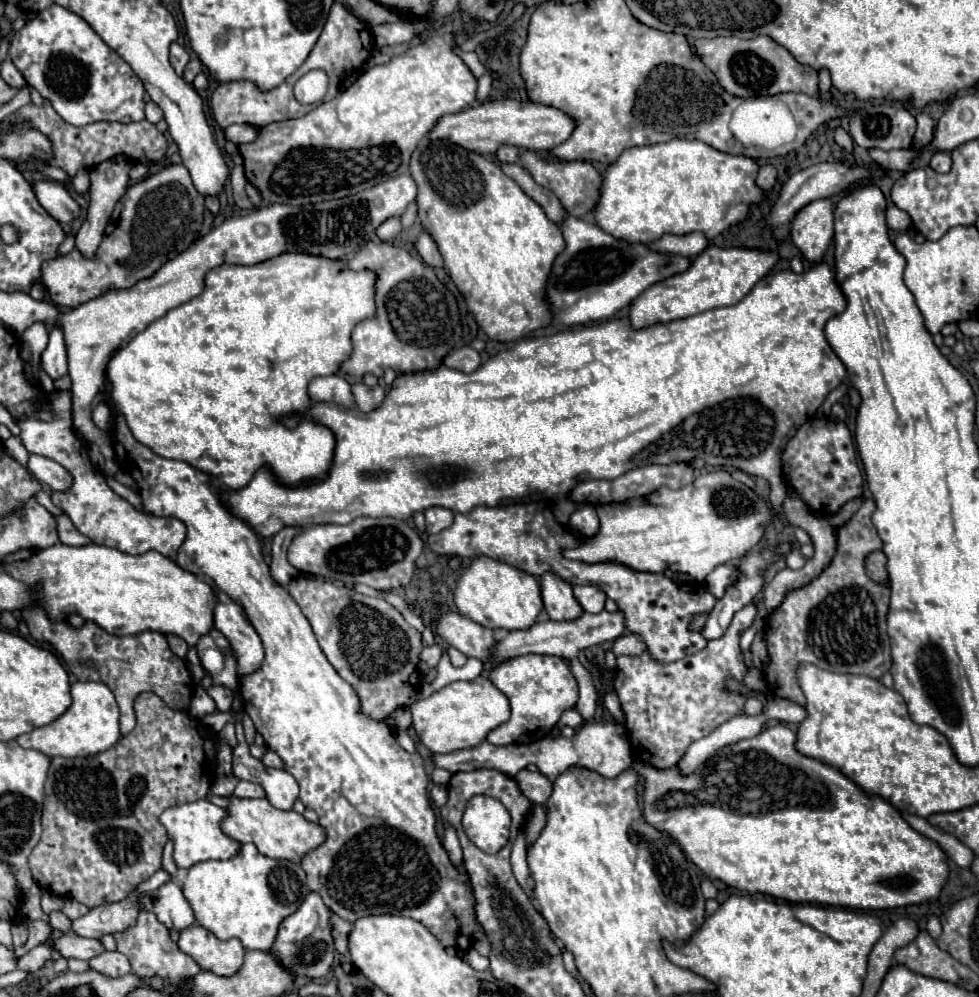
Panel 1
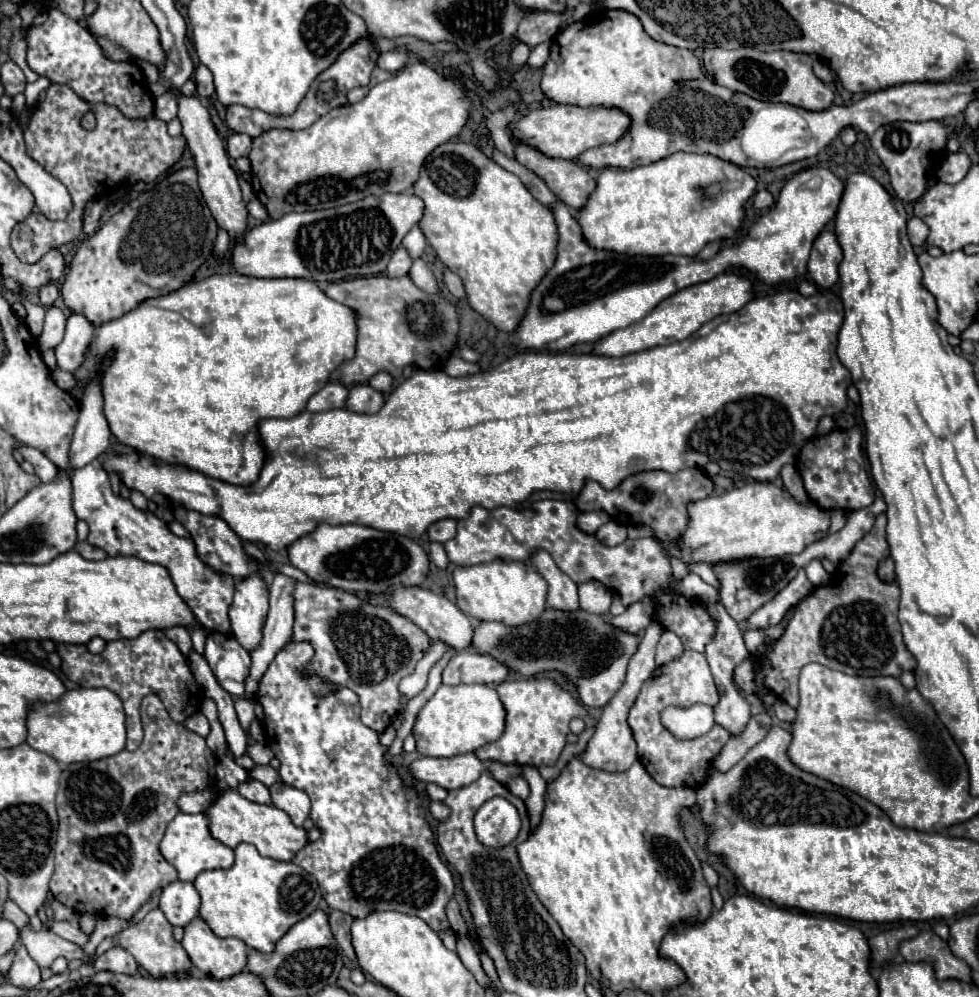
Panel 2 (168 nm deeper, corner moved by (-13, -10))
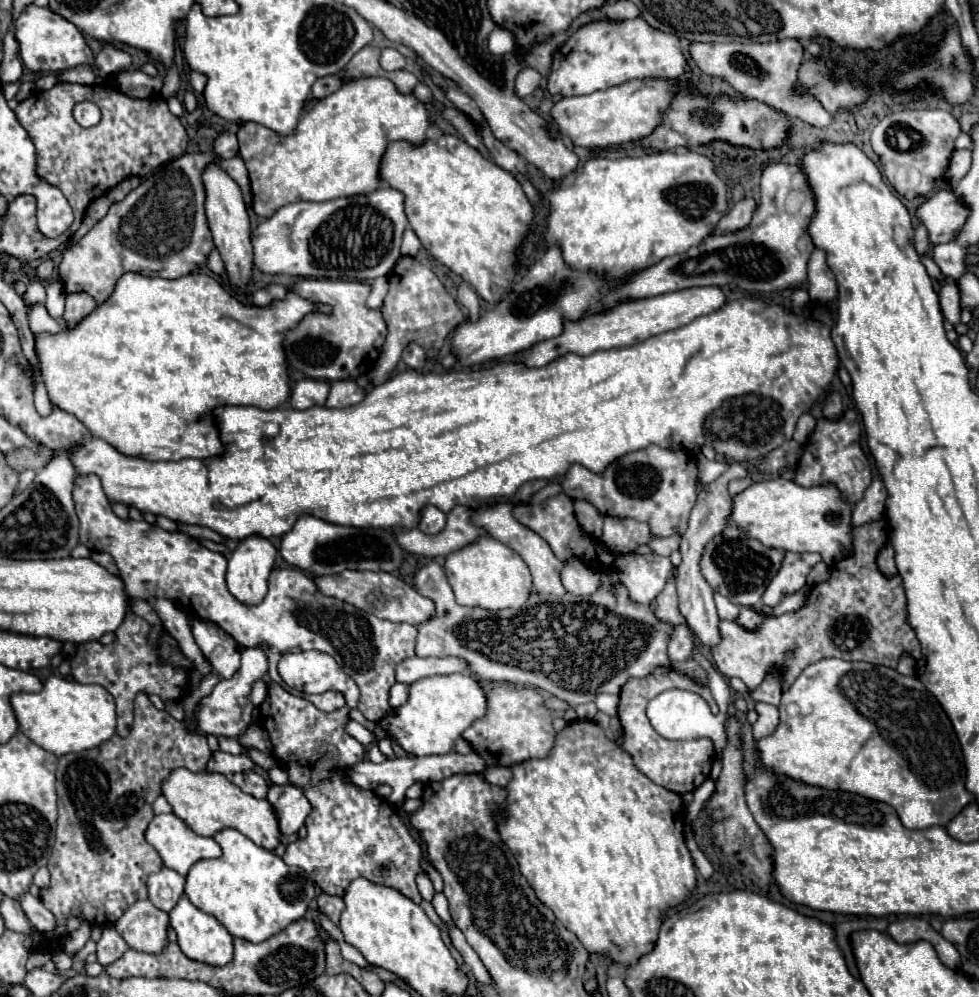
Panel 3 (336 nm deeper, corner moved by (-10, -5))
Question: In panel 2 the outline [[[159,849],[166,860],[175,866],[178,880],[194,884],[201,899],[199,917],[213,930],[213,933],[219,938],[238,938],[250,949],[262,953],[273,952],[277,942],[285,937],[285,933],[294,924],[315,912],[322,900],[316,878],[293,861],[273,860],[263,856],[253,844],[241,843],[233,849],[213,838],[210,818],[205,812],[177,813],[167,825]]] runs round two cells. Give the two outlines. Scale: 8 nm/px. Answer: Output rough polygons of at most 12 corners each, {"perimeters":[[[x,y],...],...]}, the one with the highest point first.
{"perimeters":[[[205,812],[177,813],[159,849],[178,880],[231,868]],[[237,845],[192,883],[219,938],[270,954],[322,900],[293,861]]]}

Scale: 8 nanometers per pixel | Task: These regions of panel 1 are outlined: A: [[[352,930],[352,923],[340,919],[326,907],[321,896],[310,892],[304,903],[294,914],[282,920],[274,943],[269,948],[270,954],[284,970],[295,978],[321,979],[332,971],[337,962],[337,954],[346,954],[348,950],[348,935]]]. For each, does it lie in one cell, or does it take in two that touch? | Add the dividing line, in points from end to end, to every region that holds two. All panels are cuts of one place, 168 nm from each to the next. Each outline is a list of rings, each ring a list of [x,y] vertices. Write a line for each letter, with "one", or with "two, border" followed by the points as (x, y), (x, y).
A: two, border (330, 911), (328, 925), (336, 954)

